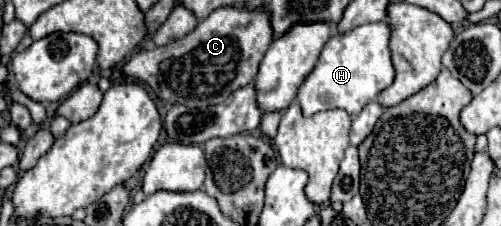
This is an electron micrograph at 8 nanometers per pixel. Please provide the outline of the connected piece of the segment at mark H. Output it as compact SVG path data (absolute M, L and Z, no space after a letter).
M364 24L346 34L332 34L324 44L316 68L308 74L298 90L298 102L304 116L312 116L322 110L342 108L350 116L356 116L370 100L394 82L394 66L390 60L390 24Z

